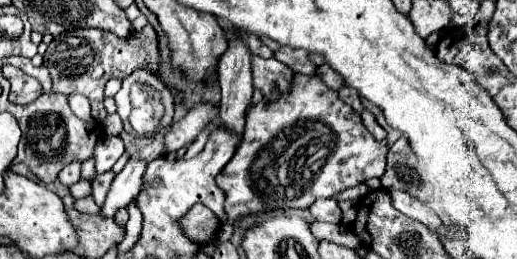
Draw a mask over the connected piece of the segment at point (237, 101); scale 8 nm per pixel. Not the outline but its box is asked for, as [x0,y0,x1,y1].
[218,39,254,135]

